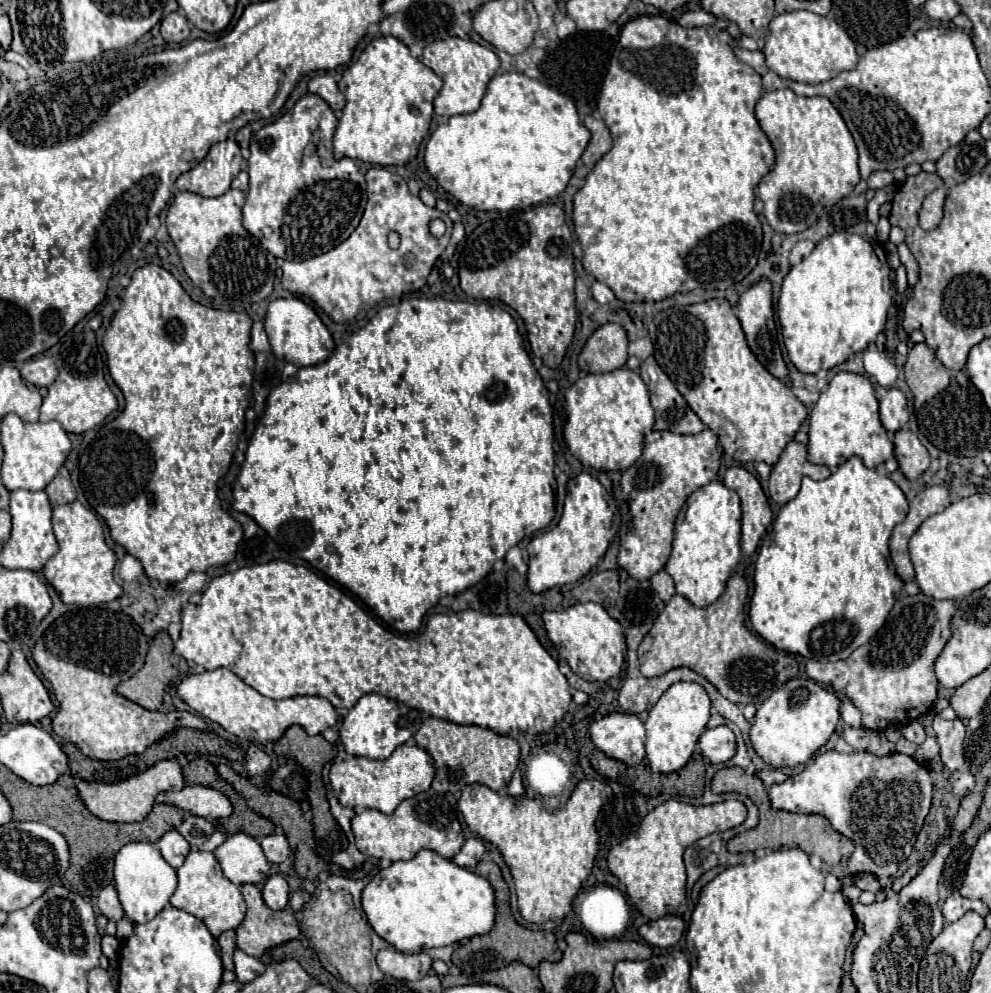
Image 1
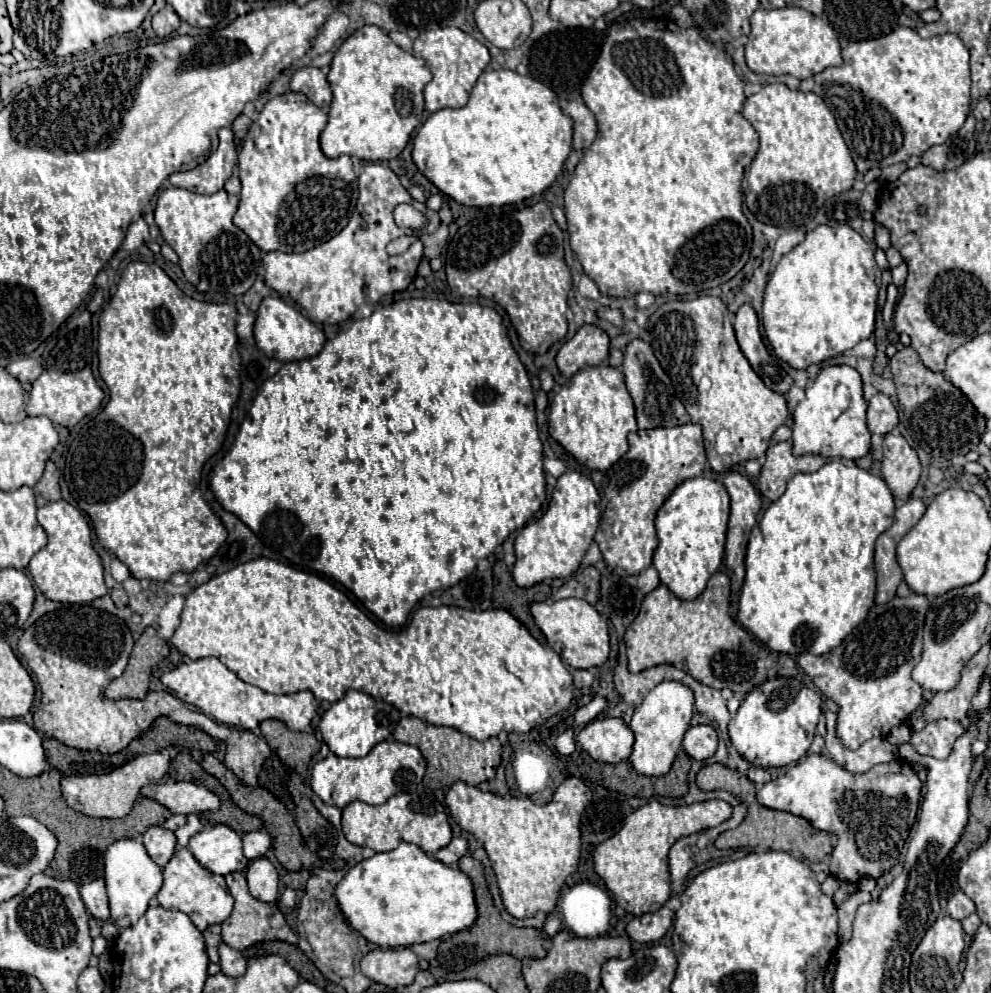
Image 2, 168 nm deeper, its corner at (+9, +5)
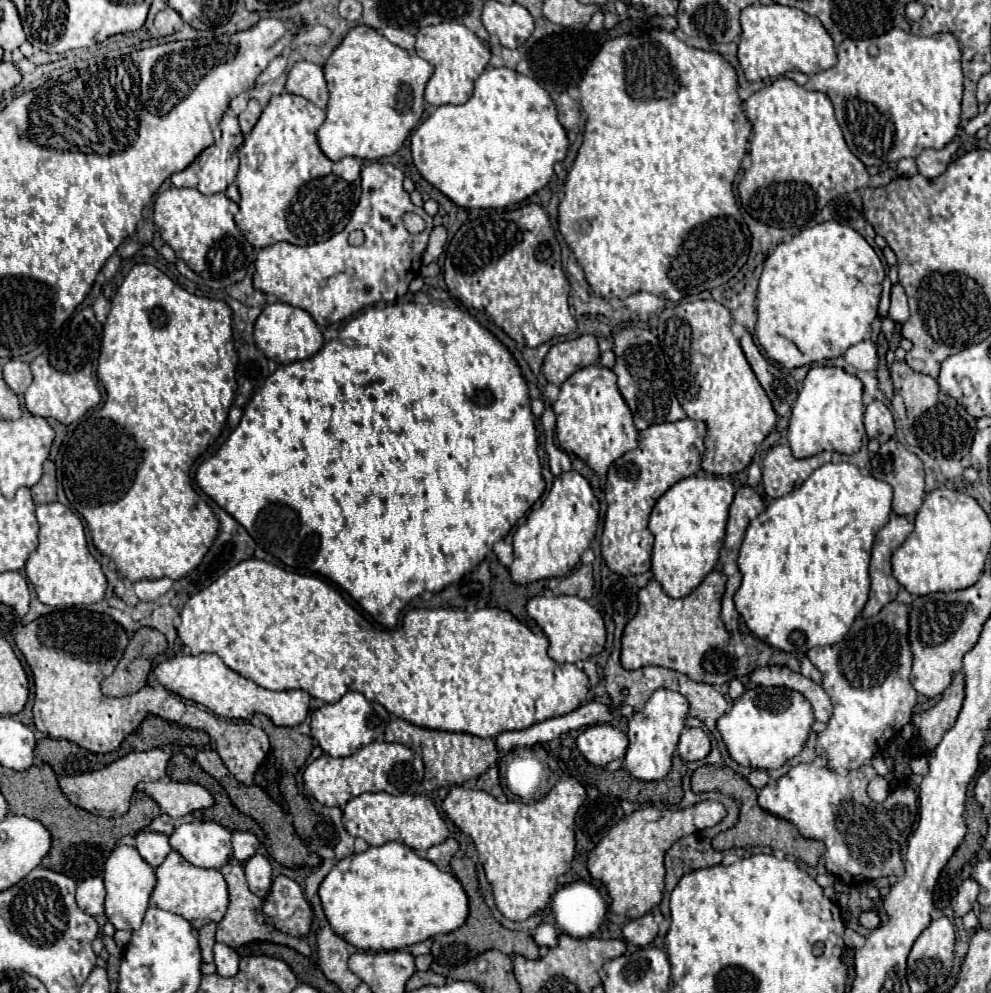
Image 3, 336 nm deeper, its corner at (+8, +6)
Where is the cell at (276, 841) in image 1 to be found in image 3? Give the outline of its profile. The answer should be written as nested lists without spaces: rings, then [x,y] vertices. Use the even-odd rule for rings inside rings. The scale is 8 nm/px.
[[[235,831],[231,843],[233,843],[233,859],[237,859],[239,863],[245,863],[251,855],[255,855],[259,847],[257,837],[247,831]]]

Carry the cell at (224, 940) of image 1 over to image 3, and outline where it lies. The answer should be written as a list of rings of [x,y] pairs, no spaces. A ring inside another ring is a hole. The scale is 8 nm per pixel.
[[[207,923],[199,929],[199,947],[201,947],[201,957],[203,963],[213,963],[213,945],[215,945],[215,923]]]

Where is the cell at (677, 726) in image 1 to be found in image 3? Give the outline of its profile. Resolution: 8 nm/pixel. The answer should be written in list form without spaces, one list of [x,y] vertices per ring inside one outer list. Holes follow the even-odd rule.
[[[659,689],[651,695],[651,699],[645,703],[645,707],[635,713],[629,721],[629,749],[625,755],[625,769],[641,781],[659,781],[667,775],[671,769],[671,757],[675,753],[677,741],[681,731],[685,729],[689,703],[681,693]]]

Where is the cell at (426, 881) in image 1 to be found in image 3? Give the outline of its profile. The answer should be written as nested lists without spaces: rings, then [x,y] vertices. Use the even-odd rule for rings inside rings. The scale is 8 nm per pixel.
[[[385,843],[341,859],[319,885],[325,917],[341,939],[365,951],[393,951],[459,929],[467,919],[467,895],[453,873],[441,871],[411,847]]]

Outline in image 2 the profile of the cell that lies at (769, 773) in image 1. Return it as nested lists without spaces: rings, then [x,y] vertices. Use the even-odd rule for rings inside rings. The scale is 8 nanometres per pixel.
[[[750,766],[748,778],[756,784],[756,790],[760,790],[766,782],[770,782],[770,772],[766,768],[760,768],[760,766]]]

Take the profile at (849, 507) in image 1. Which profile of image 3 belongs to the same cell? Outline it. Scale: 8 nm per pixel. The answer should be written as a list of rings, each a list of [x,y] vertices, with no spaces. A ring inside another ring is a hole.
[[[827,463],[823,467],[819,467],[801,487],[797,487],[795,491],[791,491],[785,497],[773,499],[765,513],[761,513],[757,519],[751,521],[743,545],[739,549],[739,571],[743,575],[741,587],[735,593],[735,609],[739,611],[739,615],[743,617],[743,621],[747,623],[747,627],[765,643],[769,643],[771,647],[777,647],[785,653],[807,653],[811,647],[819,647],[819,645],[831,645],[831,643],[839,643],[839,639],[843,639],[843,635],[847,635],[851,623],[857,619],[857,615],[861,613],[861,609],[867,603],[867,595],[869,595],[869,559],[871,559],[871,547],[875,541],[877,531],[887,523],[889,515],[891,515],[891,499],[893,499],[893,489],[891,485],[877,481],[871,475],[863,475],[855,465],[851,463]]]

